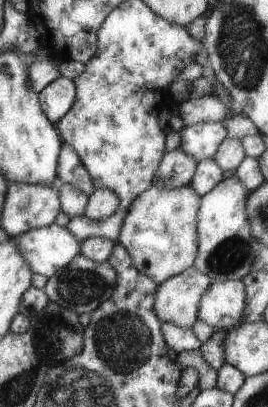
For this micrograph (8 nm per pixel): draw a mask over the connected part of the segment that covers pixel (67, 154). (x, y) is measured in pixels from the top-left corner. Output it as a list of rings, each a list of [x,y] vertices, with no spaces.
[[[63,141],[60,148],[57,179],[59,182],[63,181],[80,188],[87,196],[96,191],[79,155],[77,155],[72,145],[65,141]]]

